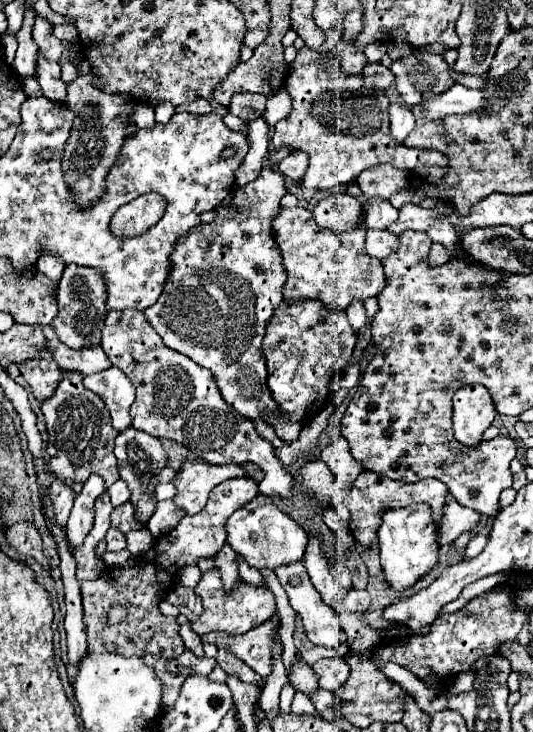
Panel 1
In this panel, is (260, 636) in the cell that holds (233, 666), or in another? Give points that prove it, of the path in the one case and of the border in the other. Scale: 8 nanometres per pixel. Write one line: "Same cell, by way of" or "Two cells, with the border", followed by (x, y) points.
Two cells, with the border (218, 648), (231, 651), (243, 663), (246, 663), (253, 671), (256, 671), (264, 678)

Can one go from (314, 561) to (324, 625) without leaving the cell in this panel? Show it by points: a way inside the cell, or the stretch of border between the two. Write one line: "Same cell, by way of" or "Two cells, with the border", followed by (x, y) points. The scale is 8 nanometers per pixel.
Two cells, with the border (304, 562), (307, 573), (312, 581), (312, 586), (315, 586), (315, 589), (321, 594), (322, 600), (334, 609)

